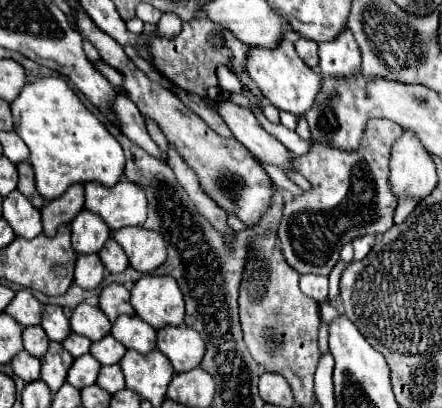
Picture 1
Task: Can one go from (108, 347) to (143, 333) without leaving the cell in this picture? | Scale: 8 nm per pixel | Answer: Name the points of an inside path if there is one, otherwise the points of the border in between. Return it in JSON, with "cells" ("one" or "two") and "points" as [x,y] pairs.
{"cells":"two","points":[[110,335],[113,335],[119,342],[121,342],[121,344],[125,345],[125,348],[128,349]]}

